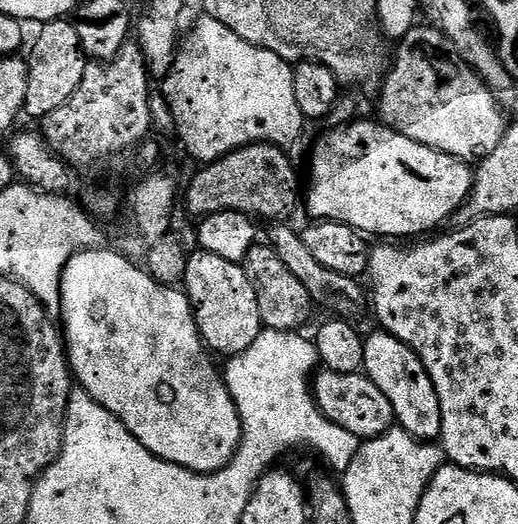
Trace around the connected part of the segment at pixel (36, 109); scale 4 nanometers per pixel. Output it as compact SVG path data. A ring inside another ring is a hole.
M56 18L53 22L42 23L38 30L39 35L31 46L31 54L29 53L29 88L25 88L23 109L26 117L42 120L49 116L49 112L57 112L57 108L61 108L61 104L65 104L65 100L77 92L89 59L81 48L81 39L77 36L74 21Z

